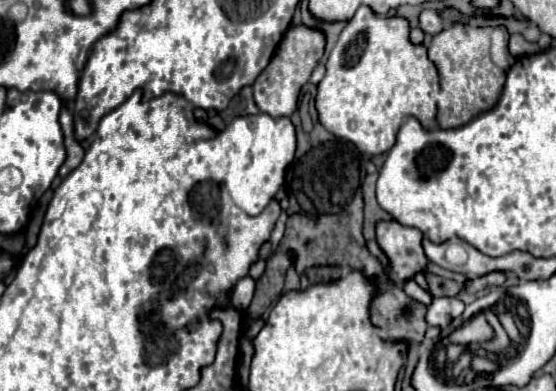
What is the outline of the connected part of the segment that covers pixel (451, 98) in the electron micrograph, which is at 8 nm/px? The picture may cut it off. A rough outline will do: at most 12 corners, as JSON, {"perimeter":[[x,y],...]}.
{"perimeter":[[455,22],[427,46],[437,124],[459,128],[497,104],[507,70],[493,28]]}

